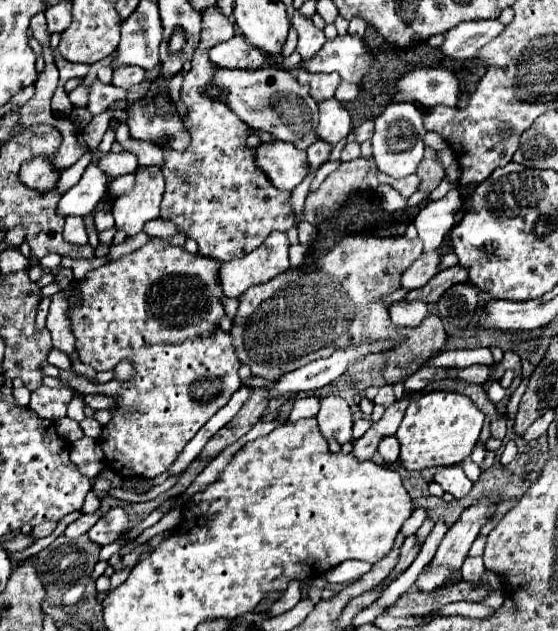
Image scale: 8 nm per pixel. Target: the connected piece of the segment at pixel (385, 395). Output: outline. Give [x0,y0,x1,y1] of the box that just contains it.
[373,385,395,409]

